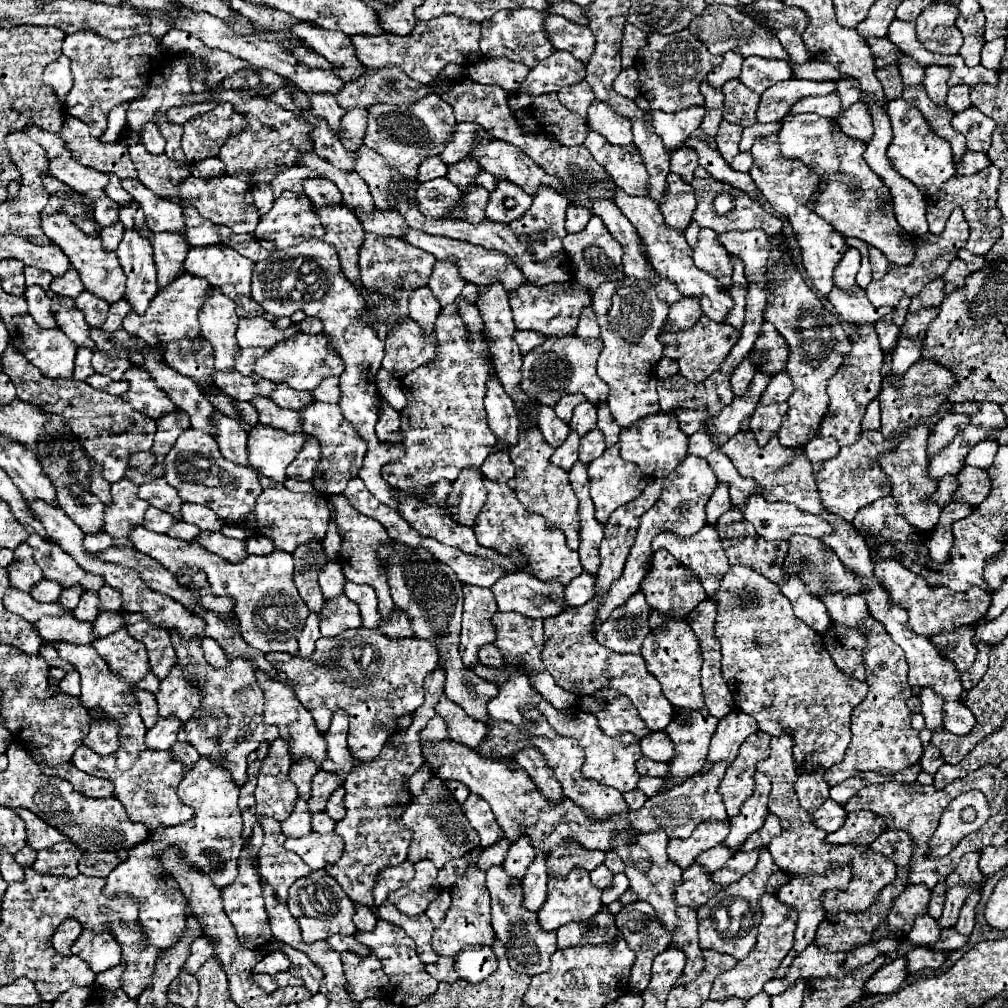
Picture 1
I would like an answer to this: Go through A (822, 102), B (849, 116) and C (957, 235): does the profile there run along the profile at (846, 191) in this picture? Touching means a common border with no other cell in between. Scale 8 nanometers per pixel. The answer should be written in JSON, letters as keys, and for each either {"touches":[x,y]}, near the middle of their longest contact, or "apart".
{"A":{"touches":[814,113]},"B":{"touches":[846,134]},"C":{"touches":[912,260]}}

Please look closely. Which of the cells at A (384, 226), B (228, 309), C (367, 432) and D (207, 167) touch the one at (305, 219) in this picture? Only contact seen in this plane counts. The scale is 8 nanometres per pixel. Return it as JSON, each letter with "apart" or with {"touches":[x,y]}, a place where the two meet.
{"A":"apart","B":"apart","C":{"touches":[300,243]},"D":"apart"}

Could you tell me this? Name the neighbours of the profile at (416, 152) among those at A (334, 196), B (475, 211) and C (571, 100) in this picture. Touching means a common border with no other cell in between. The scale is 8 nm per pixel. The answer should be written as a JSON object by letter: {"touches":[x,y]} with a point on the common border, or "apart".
{"A":"apart","B":"apart","C":"apart"}

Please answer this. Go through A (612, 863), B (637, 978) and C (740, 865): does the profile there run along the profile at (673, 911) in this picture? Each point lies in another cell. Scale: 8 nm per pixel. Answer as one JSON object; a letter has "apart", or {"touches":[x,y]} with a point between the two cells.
{"A":{"touches":[622,859]},"B":{"touches":[658,919]},"C":"apart"}

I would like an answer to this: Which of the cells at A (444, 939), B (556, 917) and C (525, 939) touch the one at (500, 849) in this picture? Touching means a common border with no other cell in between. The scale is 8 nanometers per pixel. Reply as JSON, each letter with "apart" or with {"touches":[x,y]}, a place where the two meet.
{"A":{"touches":[478,868]},"B":"apart","C":{"touches":[492,866]}}

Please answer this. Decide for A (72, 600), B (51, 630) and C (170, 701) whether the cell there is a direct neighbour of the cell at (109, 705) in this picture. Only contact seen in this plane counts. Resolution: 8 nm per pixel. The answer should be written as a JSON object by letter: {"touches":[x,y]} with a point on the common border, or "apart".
{"A":"apart","B":{"touches":[71,643]},"C":"apart"}

